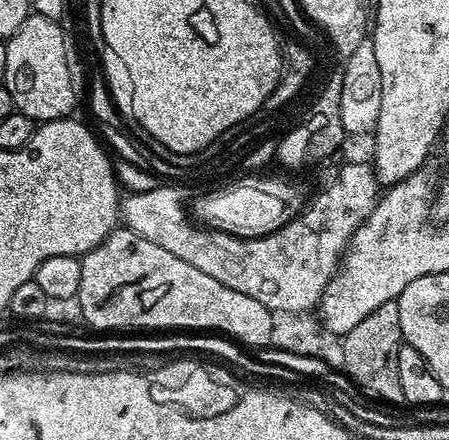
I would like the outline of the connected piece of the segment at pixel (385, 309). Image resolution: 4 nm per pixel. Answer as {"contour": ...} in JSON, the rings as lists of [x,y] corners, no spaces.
{"contour":[[[396,301],[385,302],[381,306],[377,306],[377,310],[373,310],[373,314],[361,318],[361,322],[357,322],[357,326],[353,326],[353,330],[349,330],[341,340],[343,364],[347,367],[352,382],[360,384],[367,392],[375,392],[378,390],[379,384],[391,380],[391,384],[384,386],[384,394],[391,400],[402,401],[403,391],[397,374],[397,354],[404,342],[401,334],[401,310]]]}

